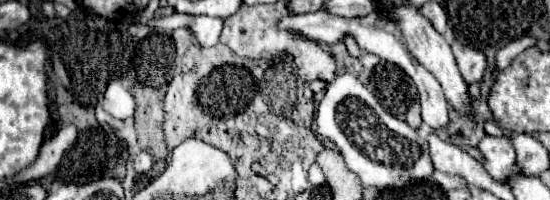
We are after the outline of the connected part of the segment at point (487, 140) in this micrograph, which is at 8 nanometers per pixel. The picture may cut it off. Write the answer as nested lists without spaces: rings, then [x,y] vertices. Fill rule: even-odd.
[[[485,135],[479,141],[479,151],[485,157],[485,169],[495,181],[503,181],[509,173],[515,173],[515,147],[511,137]]]

